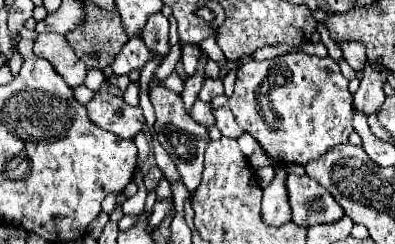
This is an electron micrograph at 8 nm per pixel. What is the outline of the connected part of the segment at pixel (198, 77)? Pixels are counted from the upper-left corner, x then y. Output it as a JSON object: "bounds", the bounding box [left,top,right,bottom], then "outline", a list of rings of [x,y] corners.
{"bounds":[182,52,208,110],"outline":[[[200,52],[200,60],[198,60],[196,72],[186,78],[186,88],[184,88],[184,92],[182,92],[182,100],[184,100],[184,104],[186,104],[186,110],[190,110],[190,106],[194,104],[194,100],[196,100],[196,96],[198,96],[198,92],[200,92],[204,80],[206,80],[206,74],[204,74],[206,62],[208,62],[208,56],[206,56],[204,52]]]}

